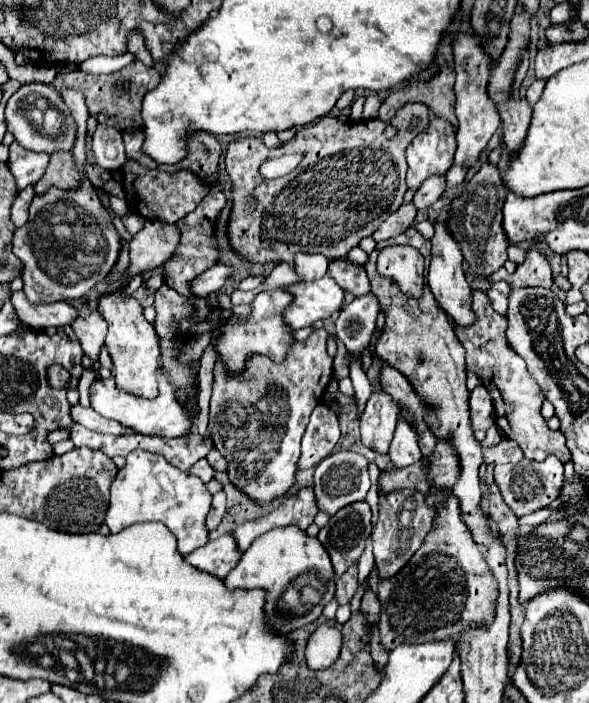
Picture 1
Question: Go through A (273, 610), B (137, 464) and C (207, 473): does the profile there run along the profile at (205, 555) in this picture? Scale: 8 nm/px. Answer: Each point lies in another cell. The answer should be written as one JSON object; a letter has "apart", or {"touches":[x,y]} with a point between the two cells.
{"A":{"touches":[234,566]},"B":{"touches":[197,547]},"C":"apart"}

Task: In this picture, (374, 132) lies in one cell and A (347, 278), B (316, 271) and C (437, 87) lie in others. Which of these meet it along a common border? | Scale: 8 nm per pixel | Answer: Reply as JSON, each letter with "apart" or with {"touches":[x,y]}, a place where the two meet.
{"A":{"touches":[338,258]},"B":{"touches":[309,252]},"C":{"touches":[413,102]}}

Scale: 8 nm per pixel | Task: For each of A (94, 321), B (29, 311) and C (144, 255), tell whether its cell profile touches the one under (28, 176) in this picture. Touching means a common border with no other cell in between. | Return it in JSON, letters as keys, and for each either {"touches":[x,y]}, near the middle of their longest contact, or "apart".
{"A":"apart","B":"apart","C":"apart"}

